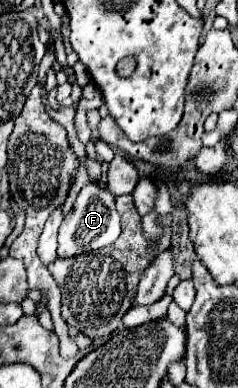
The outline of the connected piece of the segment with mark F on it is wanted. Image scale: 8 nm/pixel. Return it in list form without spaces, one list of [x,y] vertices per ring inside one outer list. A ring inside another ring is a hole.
[[[89,183],[79,191],[71,213],[65,215],[65,219],[59,227],[57,257],[69,259],[69,257],[75,257],[81,253],[89,253],[89,251],[107,247],[107,245],[115,243],[119,233],[121,233],[121,227],[119,227],[119,213],[115,209],[115,195],[107,189],[101,189],[97,183]]]

